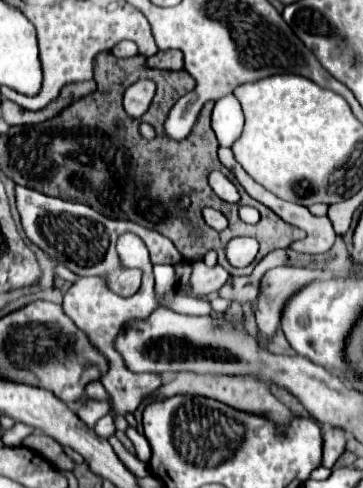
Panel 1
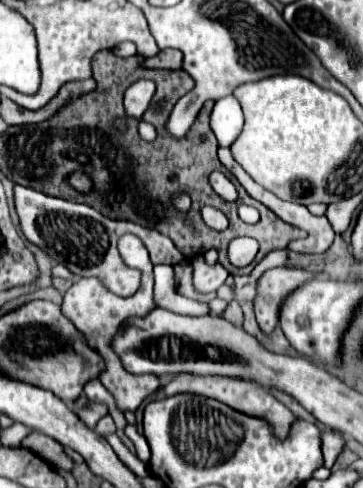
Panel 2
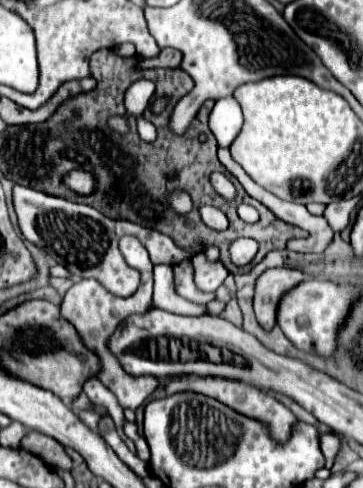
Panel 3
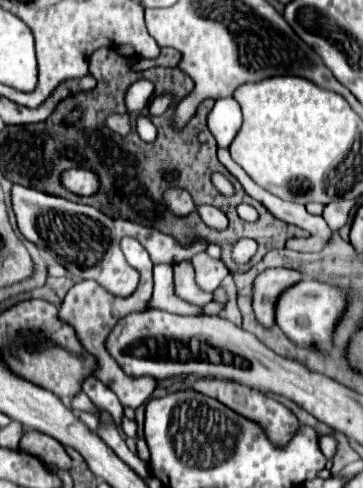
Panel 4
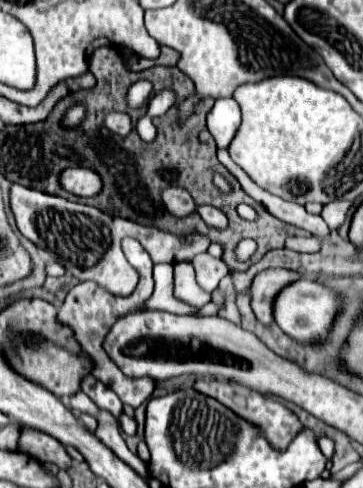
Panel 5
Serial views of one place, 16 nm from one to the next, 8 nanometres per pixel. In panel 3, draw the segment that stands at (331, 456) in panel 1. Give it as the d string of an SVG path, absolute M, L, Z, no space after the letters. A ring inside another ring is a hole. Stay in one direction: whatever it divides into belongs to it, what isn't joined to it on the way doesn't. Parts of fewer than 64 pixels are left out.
M329 431L320 436L320 448L326 460L325 467L331 469L339 452L341 441L336 432Z

